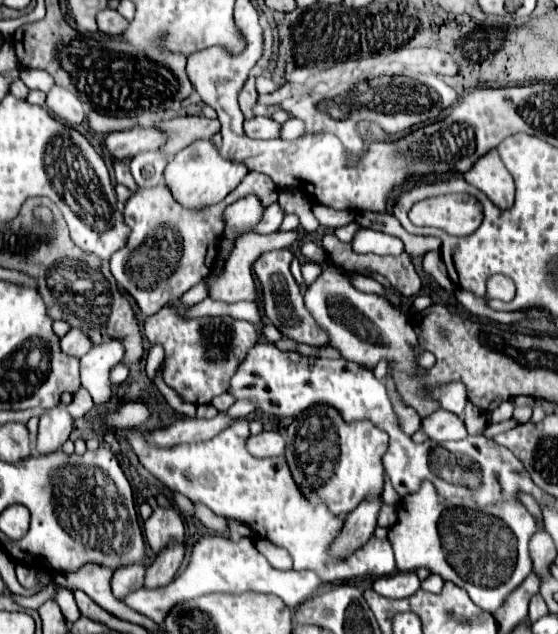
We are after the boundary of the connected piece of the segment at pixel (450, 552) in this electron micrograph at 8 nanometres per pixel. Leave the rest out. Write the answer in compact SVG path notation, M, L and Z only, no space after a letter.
M426 480L426 482L422 482L422 486L420 486L414 494L408 494L408 496L404 496L404 498L400 500L400 504L398 504L398 522L390 528L388 540L392 542L394 556L396 556L396 568L398 568L400 572L414 572L414 570L418 570L418 568L428 568L432 574L442 576L442 580L450 580L450 582L454 582L456 586L462 586L462 588L468 592L468 596L472 598L472 602L478 604L480 608L484 608L484 610L498 610L498 608L504 604L506 596L510 596L510 592L514 592L514 590L526 580L526 576L532 572L532 558L530 558L528 544L530 544L532 536L534 536L536 532L540 532L540 530L542 530L542 522L538 522L538 520L524 508L524 504L522 504L520 500L506 500L506 502L498 502L498 504L494 504L494 506L480 506L478 502L474 502L474 498L458 498L458 496L454 496L454 498L442 498L442 496L434 490L434 484L430 484L430 482Z

